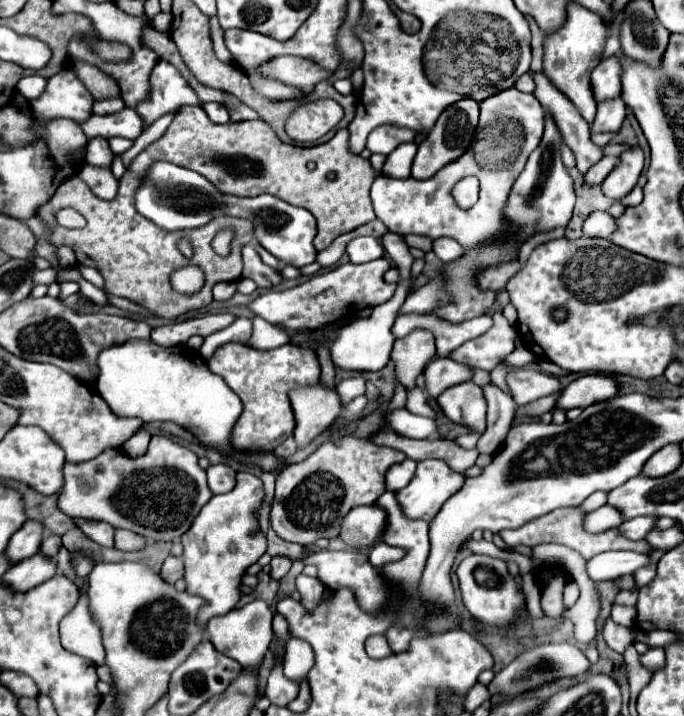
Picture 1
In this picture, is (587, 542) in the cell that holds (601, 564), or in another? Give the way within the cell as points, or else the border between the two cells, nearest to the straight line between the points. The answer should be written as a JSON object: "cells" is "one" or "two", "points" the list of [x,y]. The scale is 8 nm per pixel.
{"cells":"two","points":[[587,560],[593,559],[596,555],[599,555],[600,553],[613,550],[630,550],[635,551],[636,553],[650,554]]}

